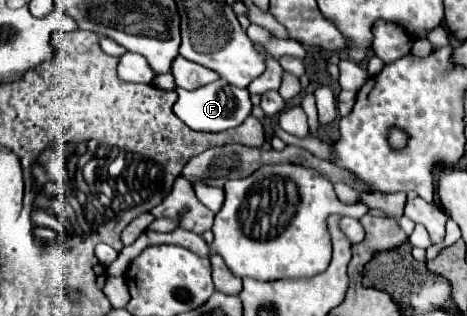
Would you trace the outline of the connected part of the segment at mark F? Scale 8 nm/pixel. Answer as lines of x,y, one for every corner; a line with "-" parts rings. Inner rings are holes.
218,79
194,91
178,89
178,101
174,103
174,113
194,131
226,131
238,127
250,115
250,109
252,103
250,103
248,89
234,87
224,79

